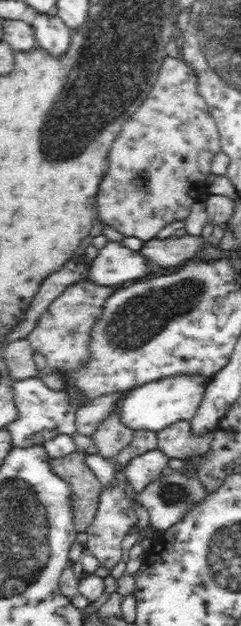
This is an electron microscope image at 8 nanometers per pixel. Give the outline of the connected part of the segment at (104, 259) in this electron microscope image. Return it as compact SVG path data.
M108 241L107 244L98 250L97 256L91 260L91 270L89 270L88 278L100 286L119 286L129 280L137 280L143 278L147 274L155 272L155 265L149 261L149 257L141 250L131 250L127 246L123 246L121 241Z

